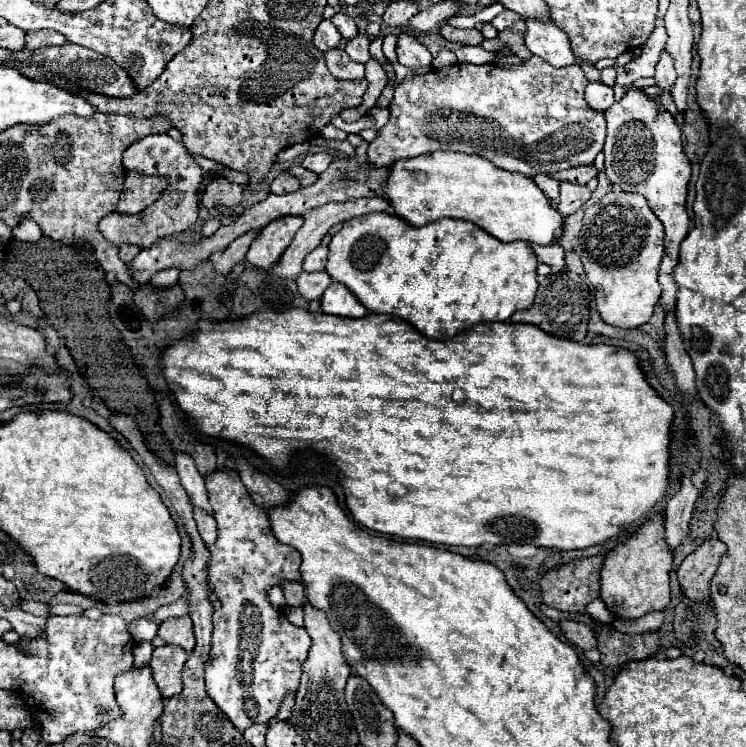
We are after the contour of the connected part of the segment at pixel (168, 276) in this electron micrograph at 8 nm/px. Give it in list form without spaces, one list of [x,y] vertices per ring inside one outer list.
[[[178,267],[164,269],[164,271],[160,271],[160,273],[156,273],[152,277],[152,283],[160,283],[160,287],[168,287],[168,285],[172,285],[172,283],[178,281],[178,273],[180,273]]]

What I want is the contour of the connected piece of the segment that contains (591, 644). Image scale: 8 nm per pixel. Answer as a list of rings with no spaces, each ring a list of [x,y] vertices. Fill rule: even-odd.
[[[562,619],[562,621],[558,621],[558,625],[560,625],[562,633],[566,635],[566,639],[570,643],[574,643],[576,647],[580,647],[584,651],[586,649],[596,649],[594,631],[588,625],[584,625],[580,621],[574,621],[574,619]]]

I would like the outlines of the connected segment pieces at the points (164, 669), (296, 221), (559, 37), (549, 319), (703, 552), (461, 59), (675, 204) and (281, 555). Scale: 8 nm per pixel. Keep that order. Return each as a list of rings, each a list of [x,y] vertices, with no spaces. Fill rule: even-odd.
[[[164,645],[154,649],[150,669],[164,699],[170,699],[182,691],[182,667],[186,659],[188,653],[176,645]]]
[[[288,215],[284,219],[276,219],[268,223],[262,229],[262,235],[250,245],[246,253],[246,261],[260,269],[272,269],[280,261],[290,241],[294,239],[296,231],[302,227],[302,221],[304,221],[302,217]]]
[[[526,19],[524,43],[532,55],[542,57],[554,67],[568,67],[574,63],[574,53],[570,51],[568,35],[552,21]]]
[[[570,271],[562,273],[552,273],[540,281],[538,295],[532,303],[530,309],[514,313],[510,317],[512,323],[530,323],[540,327],[542,331],[562,337],[562,339],[572,339],[572,341],[582,341],[588,331],[588,319],[590,319],[590,291],[588,285]]]
[[[706,541],[682,561],[676,573],[688,598],[709,605],[710,579],[716,573],[716,567],[724,553],[726,545],[722,541]]]
[[[460,47],[456,49],[456,57],[458,57],[458,63],[472,63],[472,65],[494,63],[494,53],[482,47]]]
[[[630,89],[622,101],[614,103],[606,113],[608,135],[604,145],[606,155],[606,177],[612,185],[628,193],[640,193],[646,197],[650,209],[656,213],[664,225],[664,259],[660,265],[660,285],[662,297],[660,305],[664,313],[676,309],[678,285],[672,277],[674,267],[678,265],[680,243],[688,235],[690,219],[686,211],[686,185],[690,181],[690,163],[682,151],[682,131],[676,125],[674,117],[664,111],[658,103],[648,99],[640,89]]]
[[[218,469],[206,479],[206,489],[210,505],[214,509],[214,519],[218,521],[218,541],[210,545],[210,563],[208,563],[208,581],[212,583],[214,593],[220,599],[220,609],[214,611],[214,635],[212,651],[206,661],[206,691],[212,701],[228,715],[228,719],[244,731],[254,723],[268,723],[276,717],[278,707],[286,693],[294,693],[300,683],[302,663],[310,649],[310,635],[302,627],[294,627],[280,609],[274,609],[268,601],[268,591],[274,585],[286,581],[300,581],[300,553],[274,539],[268,515],[264,509],[256,507],[240,481],[240,475],[230,469]]]

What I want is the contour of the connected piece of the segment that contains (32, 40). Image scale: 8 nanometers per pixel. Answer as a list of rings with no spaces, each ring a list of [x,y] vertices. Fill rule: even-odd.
[[[41,29],[40,31],[26,33],[26,47],[28,49],[60,45],[60,43],[66,43],[66,39],[64,39],[64,35],[60,35],[56,31]]]

